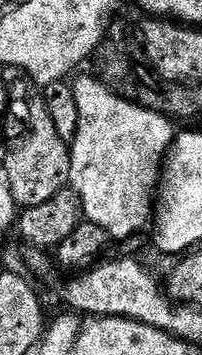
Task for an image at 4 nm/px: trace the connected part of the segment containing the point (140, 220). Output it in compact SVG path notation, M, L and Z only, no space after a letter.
M80 77L72 90L80 116L76 138L70 142L72 154L71 192L80 198L83 216L108 232L109 238L132 237L139 229L149 228L154 217L154 198L162 180L162 170L174 140L173 122L160 113L143 109L133 101L127 101L113 93L103 81L92 77Z

